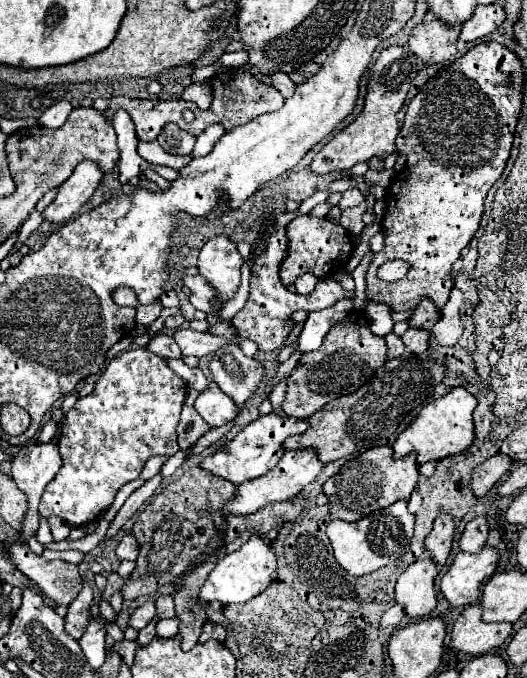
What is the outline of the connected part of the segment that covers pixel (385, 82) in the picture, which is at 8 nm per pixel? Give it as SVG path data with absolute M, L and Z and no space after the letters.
M390 46L390 48L382 50L370 70L368 94L366 94L362 112L354 118L352 124L348 124L328 144L322 146L322 150L314 156L314 160L310 164L312 172L314 174L340 172L340 170L352 168L358 162L368 162L372 156L378 156L380 160L384 160L388 154L392 154L396 150L394 140L400 130L396 112L404 104L406 92L410 88L410 82L416 78L416 72L418 72L418 60L406 48Z

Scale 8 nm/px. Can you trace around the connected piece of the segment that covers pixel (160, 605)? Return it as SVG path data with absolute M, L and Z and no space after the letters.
M171 595L159 597L156 601L156 609L160 619L174 618L176 616L174 600Z

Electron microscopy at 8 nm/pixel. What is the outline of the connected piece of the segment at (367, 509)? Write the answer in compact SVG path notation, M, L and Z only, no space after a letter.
M376 446L348 460L338 474L328 478L324 482L324 494L328 496L328 508L332 518L338 518L344 522L356 522L368 516L370 512L388 508L398 500L408 500L416 484L418 484L416 456L408 454L400 460L394 460L390 446Z

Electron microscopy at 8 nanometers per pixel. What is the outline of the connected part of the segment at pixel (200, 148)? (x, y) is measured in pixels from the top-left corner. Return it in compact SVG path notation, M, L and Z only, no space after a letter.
M221 124L210 125L197 137L193 149L193 157L202 157L211 152L216 142L218 142L225 132Z

